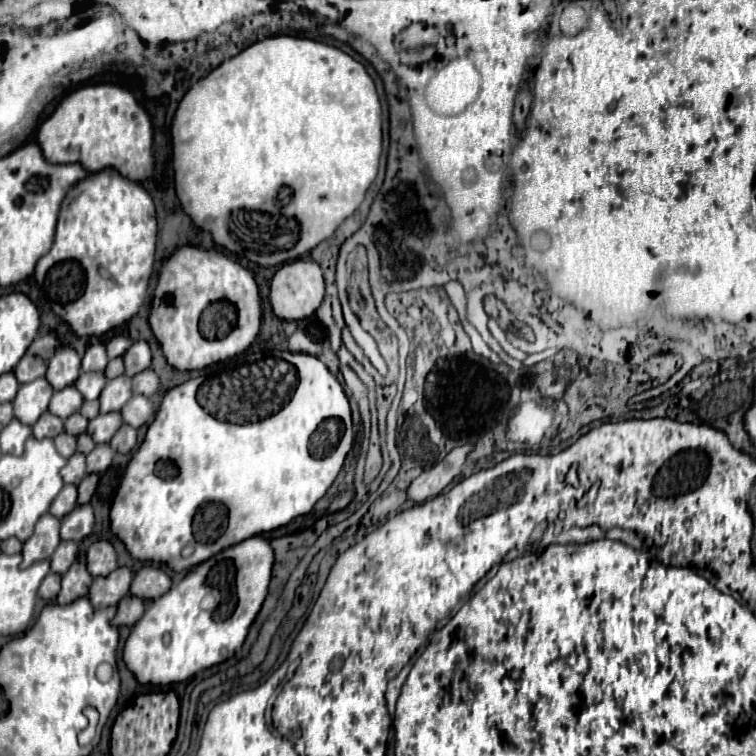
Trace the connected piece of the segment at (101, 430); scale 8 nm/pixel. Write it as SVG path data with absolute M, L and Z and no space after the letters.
M113 411L113 413L97 415L95 419L91 419L87 433L93 437L95 443L109 443L121 425L123 425L121 413Z

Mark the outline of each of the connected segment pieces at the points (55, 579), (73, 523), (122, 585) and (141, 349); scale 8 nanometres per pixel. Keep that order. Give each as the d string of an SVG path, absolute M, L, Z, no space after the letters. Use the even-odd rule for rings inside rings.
M49 573L41 587L39 587L39 595L45 599L45 601L55 601L57 599L57 593L59 593L59 583L61 583L61 575L57 573Z
M81 505L71 511L71 515L61 519L61 539L81 541L93 531L93 509L91 505Z
M119 567L105 577L95 577L89 589L89 599L95 609L103 609L109 605L117 605L131 587L133 573L127 567Z
M135 341L123 359L125 359L125 375L127 377L133 377L133 375L149 369L151 349L149 349L147 341Z

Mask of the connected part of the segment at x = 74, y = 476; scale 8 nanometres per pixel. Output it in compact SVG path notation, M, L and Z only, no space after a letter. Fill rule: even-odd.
M83 453L71 455L69 461L67 461L67 465L61 469L61 475L63 475L65 483L79 485L81 479L85 477L85 455Z

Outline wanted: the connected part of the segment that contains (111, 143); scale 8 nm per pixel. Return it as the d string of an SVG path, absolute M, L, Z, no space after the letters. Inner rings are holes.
M87 85L69 93L39 127L37 141L49 163L81 163L89 173L111 167L131 181L153 175L151 117L131 91L117 85Z

